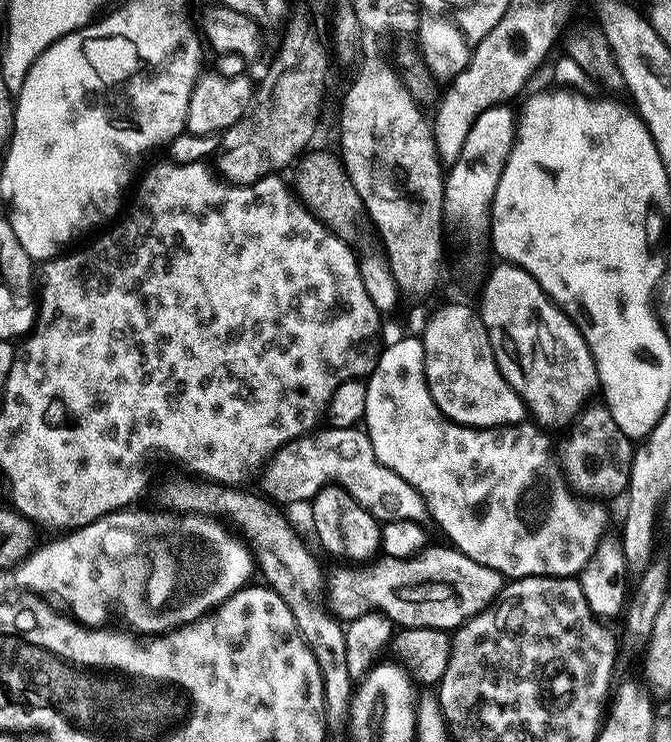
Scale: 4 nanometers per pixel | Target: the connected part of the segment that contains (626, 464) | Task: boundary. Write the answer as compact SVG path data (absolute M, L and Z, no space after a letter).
M603 403L585 407L572 421L566 435L568 437L560 444L560 452L558 448L558 463L565 483L577 497L604 498L600 496L627 493L634 444L626 434L622 434L622 430L618 430L618 422L614 422L610 410Z

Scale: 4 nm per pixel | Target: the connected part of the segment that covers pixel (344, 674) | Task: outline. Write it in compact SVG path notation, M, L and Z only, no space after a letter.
M234 486L230 492L208 492L208 500L216 500L216 508L220 508L220 512L228 512L224 520L236 523L235 531L243 537L258 561L259 575L260 572L264 575L263 583L274 589L286 606L290 606L290 614L294 614L294 622L298 622L298 630L310 646L322 674L327 719L343 721L352 705L354 677L346 666L345 625L328 611L322 599L325 575L320 574L319 562L300 541L299 534L288 525L287 518L280 513L283 511L263 495L251 496L242 491Z

